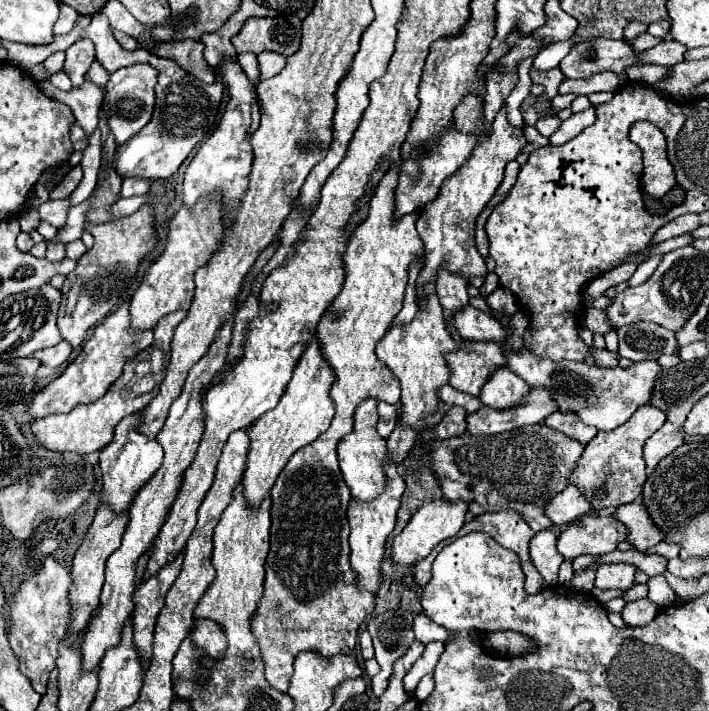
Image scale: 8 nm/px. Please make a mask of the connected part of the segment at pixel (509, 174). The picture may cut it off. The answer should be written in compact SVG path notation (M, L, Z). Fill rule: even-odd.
M511 160L511 164L507 164L507 172L505 172L505 178L503 178L503 184L499 184L499 192L495 192L493 198L499 198L499 200L505 200L507 192L511 190L511 186L515 184L517 180L517 174L519 174L519 164L515 160Z

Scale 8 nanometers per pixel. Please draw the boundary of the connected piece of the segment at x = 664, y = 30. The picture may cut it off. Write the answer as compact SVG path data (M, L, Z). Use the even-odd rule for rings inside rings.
M659 20L659 22L653 22L653 24L649 24L649 34L651 36L657 36L657 38L661 38L661 40L665 40L667 36L669 36L669 28L671 28L671 24L669 24L669 20Z

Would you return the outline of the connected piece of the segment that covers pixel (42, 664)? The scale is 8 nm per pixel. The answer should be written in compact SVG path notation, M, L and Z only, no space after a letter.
M45 556L37 574L23 580L9 602L9 644L19 660L19 670L31 680L35 692L43 694L49 672L59 656L59 642L71 622L69 618L69 568L53 556Z

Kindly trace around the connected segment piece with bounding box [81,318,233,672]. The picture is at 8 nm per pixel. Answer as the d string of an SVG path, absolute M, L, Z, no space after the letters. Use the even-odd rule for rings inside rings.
M233 318L221 328L221 332L219 332L217 340L211 344L207 356L203 356L191 368L181 396L173 402L169 416L165 420L165 426L157 434L157 442L165 450L165 458L163 458L159 472L153 476L153 480L149 480L151 484L147 484L147 488L143 488L137 494L133 506L129 508L129 524L125 528L123 542L115 550L115 554L111 554L111 558L107 560L109 566L105 568L105 584L103 584L103 592L101 592L101 604L99 604L97 614L91 618L91 624L89 624L85 638L81 642L81 666L87 672L97 670L101 660L103 660L103 652L107 648L113 648L115 644L119 644L119 628L123 628L123 624L127 624L127 616L131 616L131 612L133 612L133 590L137 584L135 560L139 560L139 556L143 556L143 552L147 550L147 544L153 544L155 536L159 534L161 526L165 524L167 512L171 510L171 504L175 502L175 496L181 488L183 472L191 466L191 460L195 458L199 440L203 436L203 392L205 392L205 384L215 376L217 370L221 370L221 366L227 360L231 326L233 326Z

